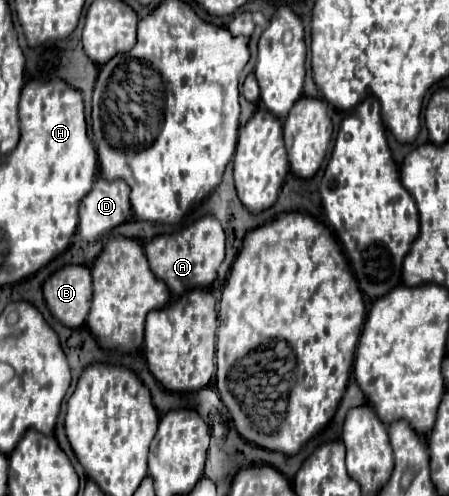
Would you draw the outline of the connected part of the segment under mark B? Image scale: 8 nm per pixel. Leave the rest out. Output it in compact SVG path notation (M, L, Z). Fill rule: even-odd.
M66 265L44 283L44 299L50 313L66 327L76 329L90 309L90 271L82 265Z

